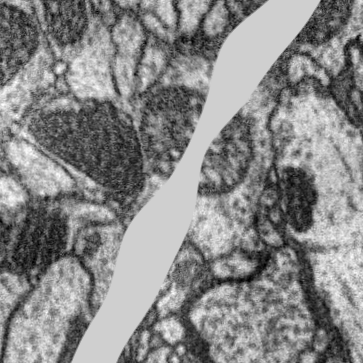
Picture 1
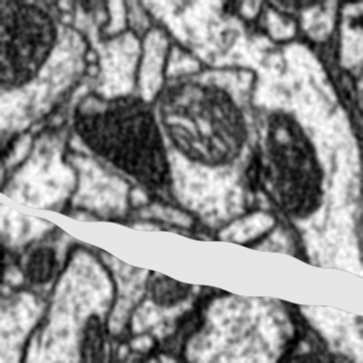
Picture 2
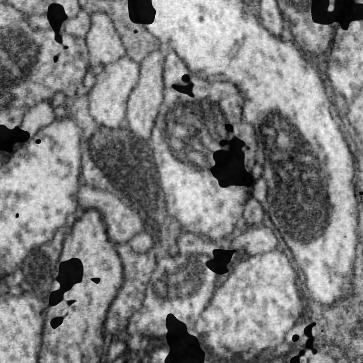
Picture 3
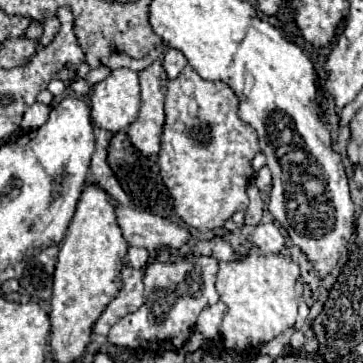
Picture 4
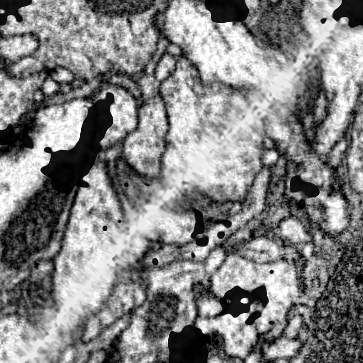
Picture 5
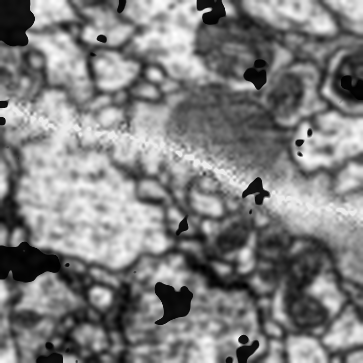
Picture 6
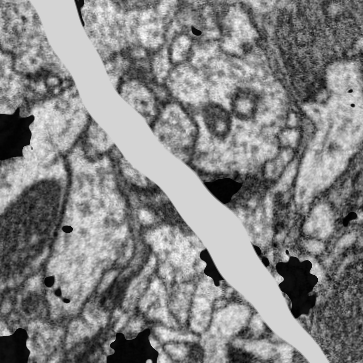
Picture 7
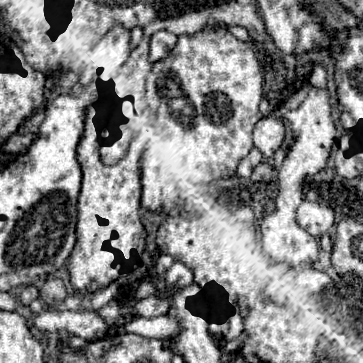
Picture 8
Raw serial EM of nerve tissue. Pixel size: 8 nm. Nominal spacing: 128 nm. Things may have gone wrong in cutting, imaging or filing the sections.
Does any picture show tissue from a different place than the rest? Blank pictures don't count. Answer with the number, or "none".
6

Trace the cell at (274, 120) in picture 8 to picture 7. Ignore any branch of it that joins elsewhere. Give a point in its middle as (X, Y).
(290, 138)

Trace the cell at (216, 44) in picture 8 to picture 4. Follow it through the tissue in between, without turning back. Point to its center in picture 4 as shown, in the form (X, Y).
(209, 182)

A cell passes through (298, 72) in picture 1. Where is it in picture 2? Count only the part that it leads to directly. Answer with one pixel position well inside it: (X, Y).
(278, 26)

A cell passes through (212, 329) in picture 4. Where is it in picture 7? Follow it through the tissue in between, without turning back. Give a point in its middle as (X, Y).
(154, 303)

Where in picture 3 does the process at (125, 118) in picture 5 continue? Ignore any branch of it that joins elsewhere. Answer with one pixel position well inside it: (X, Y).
(108, 101)

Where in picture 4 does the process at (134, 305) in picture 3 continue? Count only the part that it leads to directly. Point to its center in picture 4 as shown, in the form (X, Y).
(129, 300)

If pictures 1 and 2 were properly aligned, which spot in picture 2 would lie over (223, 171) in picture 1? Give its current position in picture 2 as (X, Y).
(220, 152)

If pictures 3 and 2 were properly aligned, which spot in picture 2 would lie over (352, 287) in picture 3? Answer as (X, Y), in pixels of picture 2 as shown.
(358, 268)

